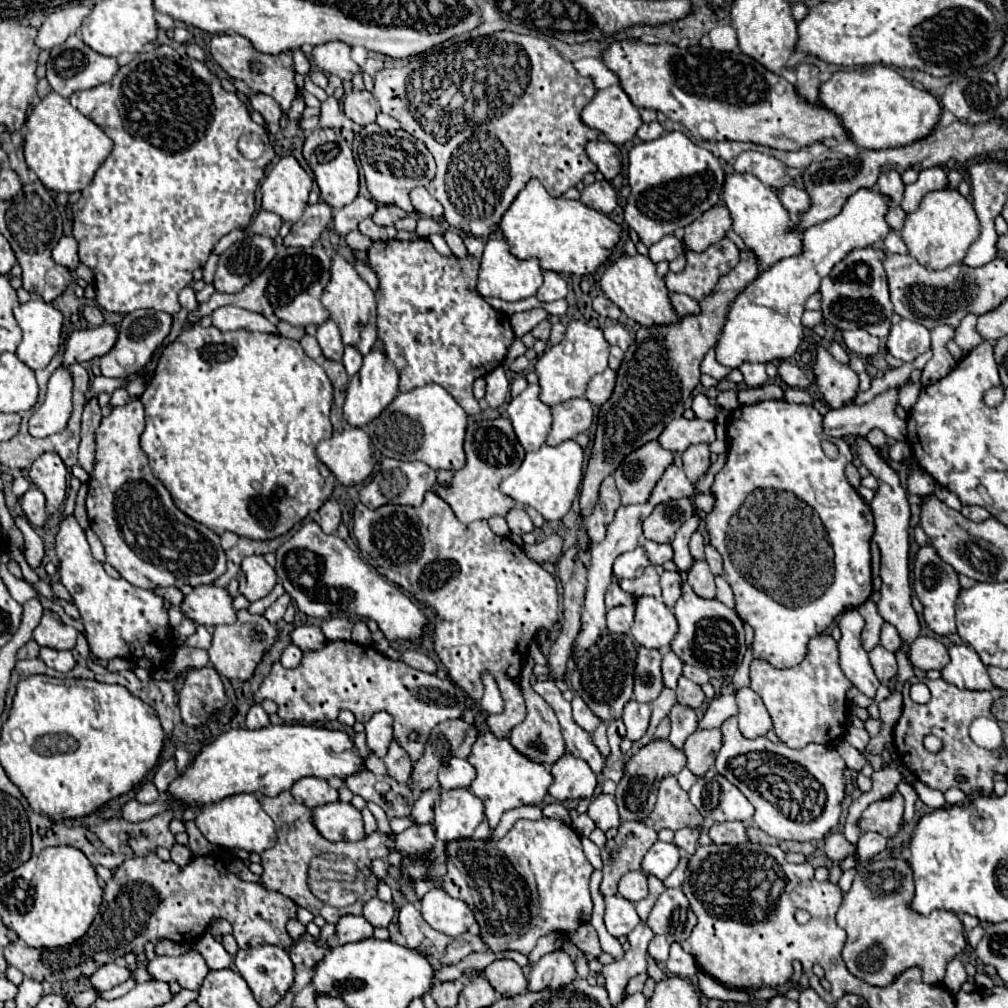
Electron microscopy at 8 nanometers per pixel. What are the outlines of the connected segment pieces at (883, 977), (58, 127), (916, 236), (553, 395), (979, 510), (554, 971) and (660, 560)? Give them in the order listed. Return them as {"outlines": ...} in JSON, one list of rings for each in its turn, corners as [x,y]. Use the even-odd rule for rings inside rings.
{"outlines":[[[[872,860],[858,870],[836,914],[838,926],[848,934],[842,956],[854,976],[874,986],[888,986],[902,970],[920,966],[924,982],[938,984],[944,980],[946,964],[966,948],[964,924],[950,910],[934,910],[922,916],[912,910],[912,898],[914,876],[908,860]]],[[[50,92],[42,98],[30,112],[24,130],[24,156],[28,168],[38,176],[38,180],[52,192],[76,192],[84,190],[100,164],[112,152],[114,142],[104,134],[104,130],[90,118],[80,114],[68,98]]],[[[942,190],[942,192],[930,192],[922,198],[920,208],[912,214],[908,214],[904,228],[900,232],[902,240],[908,246],[910,256],[914,256],[920,264],[924,264],[930,270],[942,270],[950,264],[960,262],[970,244],[980,234],[980,222],[976,216],[976,210],[968,198],[964,198],[958,190]]],[[[572,320],[568,324],[564,340],[556,346],[550,346],[542,354],[542,358],[538,358],[538,362],[534,364],[534,370],[540,378],[542,402],[546,402],[548,406],[556,406],[570,398],[584,396],[586,386],[592,380],[592,376],[608,368],[608,350],[610,350],[610,344],[604,340],[604,334],[600,328],[580,322],[580,320]]],[[[964,506],[964,508],[960,510],[960,514],[966,516],[966,518],[970,518],[972,522],[984,522],[984,520],[990,518],[990,512],[984,510],[982,506]]],[[[550,952],[542,956],[528,974],[528,990],[558,990],[576,978],[574,964],[566,952]]],[[[642,538],[640,546],[644,546],[648,550],[652,564],[664,564],[664,562],[672,560],[672,556],[674,556],[674,550],[672,550],[670,544],[658,544],[658,542]]]]}

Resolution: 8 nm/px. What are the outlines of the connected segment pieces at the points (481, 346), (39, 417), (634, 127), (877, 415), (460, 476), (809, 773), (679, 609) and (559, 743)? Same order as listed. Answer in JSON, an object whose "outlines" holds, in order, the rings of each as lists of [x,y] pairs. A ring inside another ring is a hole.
{"outlines":[[[[428,238],[410,242],[378,240],[368,248],[368,266],[380,280],[376,290],[378,338],[384,342],[384,352],[400,374],[400,390],[410,392],[414,388],[436,382],[446,388],[468,414],[480,414],[478,400],[472,394],[472,382],[478,376],[486,376],[490,370],[500,366],[514,340],[510,322],[502,316],[502,312],[494,310],[476,290],[480,258],[470,254],[466,258],[444,256],[436,252]]],[[[60,364],[60,368],[50,376],[44,404],[30,416],[30,434],[44,438],[66,428],[72,412],[72,386],[74,380],[70,368]]],[[[620,86],[598,90],[582,110],[582,120],[590,128],[600,130],[616,146],[630,142],[642,126],[638,108]]],[[[894,386],[894,388],[888,388],[884,390],[882,394],[878,394],[874,400],[870,400],[868,404],[850,404],[850,406],[844,406],[842,410],[828,410],[828,414],[824,416],[822,420],[822,428],[824,428],[824,434],[826,436],[836,436],[836,438],[842,438],[842,436],[866,436],[872,428],[880,428],[886,436],[894,438],[894,440],[906,440],[906,422],[898,418],[896,414],[896,406],[898,406],[898,396],[900,396],[900,388],[902,386]]],[[[508,418],[472,422],[466,430],[464,450],[468,456],[466,466],[454,474],[440,470],[432,490],[452,506],[460,522],[468,524],[474,520],[488,520],[492,516],[506,516],[516,506],[516,502],[500,490],[500,482],[514,474],[526,456],[522,444],[514,434],[512,422]]],[[[730,716],[722,724],[722,746],[714,754],[714,766],[718,774],[722,774],[728,782],[732,782],[756,808],[752,822],[762,828],[766,834],[780,838],[780,840],[796,840],[796,842],[812,842],[812,840],[822,840],[826,834],[838,826],[838,818],[842,812],[842,801],[844,795],[844,777],[842,769],[845,763],[840,754],[822,744],[810,744],[802,750],[792,750],[782,742],[772,742],[766,736],[760,738],[744,738],[742,732],[738,730],[738,720],[736,716]]],[[[680,572],[682,584],[682,596],[678,598],[674,606],[674,616],[678,620],[678,634],[670,648],[684,660],[684,664],[700,666],[704,668],[712,678],[730,678],[734,676],[736,668],[742,664],[744,652],[746,652],[746,642],[744,642],[744,622],[740,616],[724,606],[720,600],[708,600],[698,596],[692,586],[687,582],[687,573]]],[[[524,670],[521,673],[520,686],[522,686],[522,694],[526,700],[526,718],[522,724],[514,726],[510,732],[510,740],[514,742],[514,746],[518,746],[518,750],[522,750],[522,754],[526,754],[528,758],[534,758],[534,762],[546,762],[546,766],[554,764],[566,750],[564,750],[564,738],[562,738],[562,728],[560,722],[552,710],[552,706],[532,690],[530,684],[531,670]]]]}

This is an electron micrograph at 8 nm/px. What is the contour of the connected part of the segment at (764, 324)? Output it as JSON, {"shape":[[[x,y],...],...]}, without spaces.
{"shape":[[[858,190],[848,198],[840,214],[804,230],[804,252],[800,256],[776,262],[738,294],[718,340],[716,360],[730,368],[738,368],[742,362],[790,360],[804,338],[800,318],[808,296],[820,288],[820,280],[830,274],[850,250],[874,246],[886,238],[890,232],[884,220],[886,208],[886,198],[878,190]]]}

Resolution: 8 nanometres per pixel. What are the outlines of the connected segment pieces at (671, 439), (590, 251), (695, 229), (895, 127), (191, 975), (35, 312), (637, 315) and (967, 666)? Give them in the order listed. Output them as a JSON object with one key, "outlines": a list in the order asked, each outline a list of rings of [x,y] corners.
{"outlines":[[[[684,416],[674,418],[664,432],[660,434],[658,442],[672,452],[684,452],[690,444],[710,444],[716,440],[716,420],[700,420],[700,418],[692,418],[686,420]]],[[[532,178],[502,216],[500,232],[512,244],[516,258],[526,260],[536,256],[542,270],[568,272],[584,278],[596,274],[598,268],[610,260],[614,246],[620,242],[622,226],[580,200],[550,196],[544,186]]],[[[714,206],[684,228],[684,246],[690,250],[706,250],[706,246],[722,240],[732,230],[732,216],[726,206]]],[[[882,64],[834,72],[820,88],[818,100],[840,116],[854,144],[870,150],[898,148],[918,142],[936,128],[942,114],[938,98],[924,88],[916,88],[896,70]]],[[[188,950],[182,956],[156,956],[152,962],[148,962],[148,972],[162,982],[176,980],[182,988],[198,990],[202,986],[206,974],[210,972],[206,960],[198,950]]],[[[32,298],[30,302],[16,306],[14,316],[24,334],[16,356],[32,370],[46,368],[60,348],[62,312],[42,298]]],[[[636,254],[636,256],[620,256],[618,260],[614,260],[602,274],[600,288],[628,318],[634,318],[640,326],[666,326],[680,320],[670,302],[668,296],[670,292],[664,280],[656,274],[656,266],[646,256]]],[[[960,644],[950,650],[950,664],[942,670],[942,678],[958,688],[966,690],[992,690],[994,684],[982,664],[978,652],[972,646]]]]}

